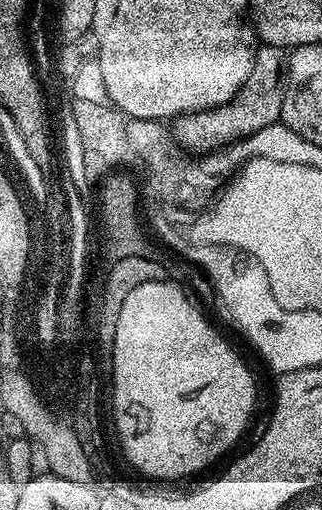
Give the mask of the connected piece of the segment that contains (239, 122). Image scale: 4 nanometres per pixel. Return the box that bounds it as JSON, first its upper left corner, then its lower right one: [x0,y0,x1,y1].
[173,46,284,153]

